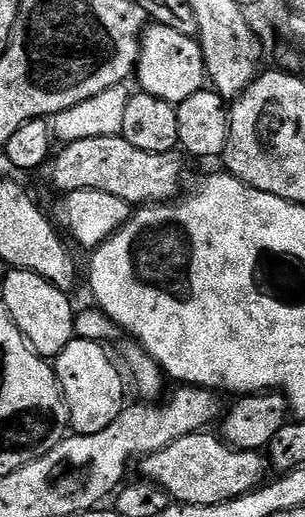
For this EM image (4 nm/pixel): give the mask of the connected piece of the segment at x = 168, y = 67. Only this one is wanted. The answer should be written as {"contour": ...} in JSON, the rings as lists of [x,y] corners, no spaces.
{"contour":[[[150,24],[141,36],[141,57],[137,60],[135,81],[138,81],[140,92],[155,95],[155,99],[163,99],[167,103],[178,106],[183,99],[191,99],[200,89],[206,88],[207,74],[205,71],[205,56],[201,43],[196,37],[188,37],[166,25]]]}

